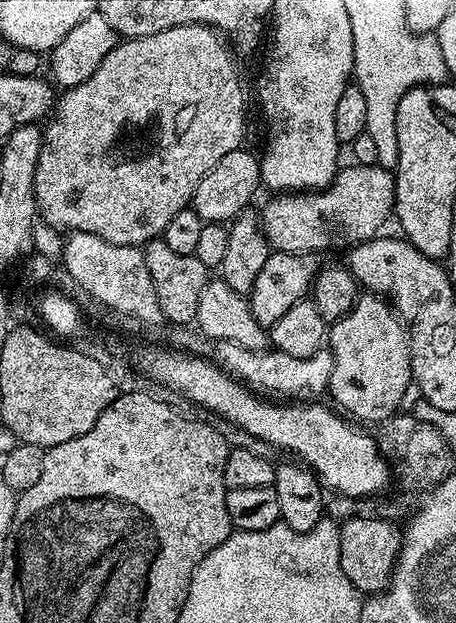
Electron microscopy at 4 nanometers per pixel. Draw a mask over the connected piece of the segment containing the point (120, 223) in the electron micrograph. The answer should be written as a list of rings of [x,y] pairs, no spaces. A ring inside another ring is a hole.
[[[179,25],[166,31],[158,31],[154,35],[130,37],[117,43],[114,51],[110,51],[110,55],[106,55],[106,59],[98,63],[98,71],[94,71],[94,75],[90,75],[86,83],[78,83],[73,89],[64,89],[59,94],[43,126],[44,142],[34,171],[36,208],[42,220],[54,229],[98,235],[119,245],[143,247],[149,241],[157,240],[163,234],[166,223],[170,223],[170,219],[174,219],[178,211],[191,206],[198,183],[202,183],[202,179],[216,166],[218,159],[222,159],[222,155],[230,155],[230,151],[245,144],[244,112],[248,109],[248,97],[244,94],[244,85],[240,82],[240,73],[236,70],[232,57],[234,58],[233,50],[225,44],[221,34],[208,25]]]

